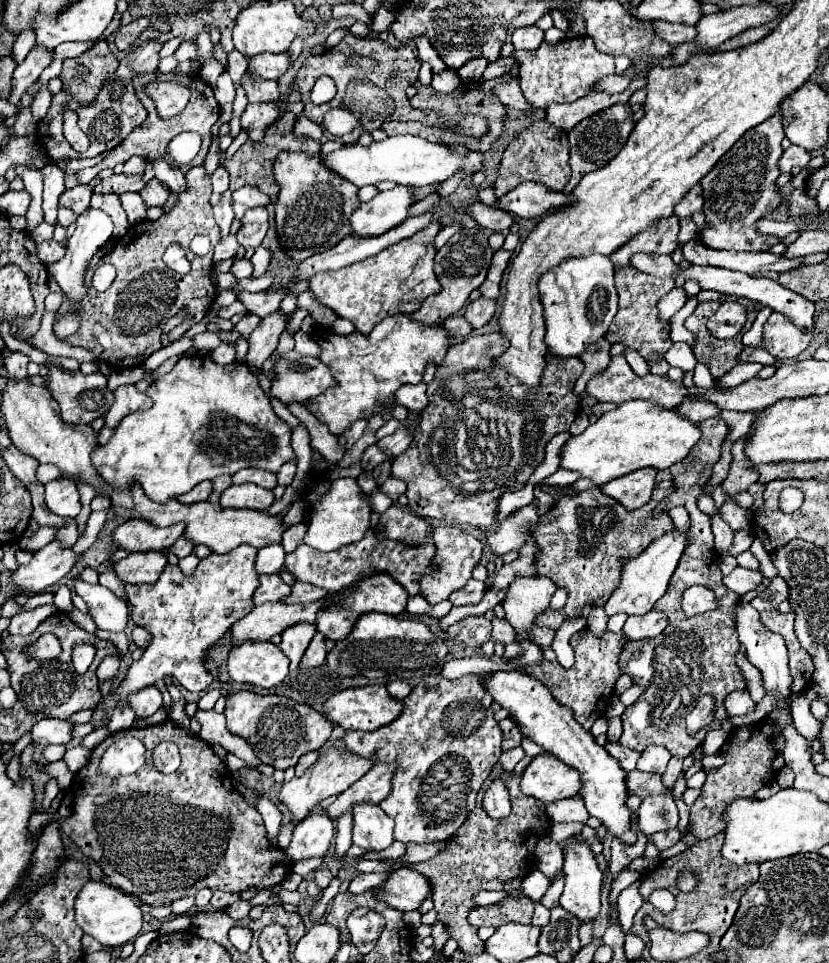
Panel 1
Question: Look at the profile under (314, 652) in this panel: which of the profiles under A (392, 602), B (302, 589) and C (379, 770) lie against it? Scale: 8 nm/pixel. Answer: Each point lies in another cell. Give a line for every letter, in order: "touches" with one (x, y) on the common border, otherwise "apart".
A: touches (321, 633)
B: apart
C: apart

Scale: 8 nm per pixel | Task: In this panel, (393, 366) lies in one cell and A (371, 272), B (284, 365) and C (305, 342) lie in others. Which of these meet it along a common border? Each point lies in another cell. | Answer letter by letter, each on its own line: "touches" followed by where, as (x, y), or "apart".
A: touches (380, 322)
B: touches (330, 375)
C: touches (317, 344)

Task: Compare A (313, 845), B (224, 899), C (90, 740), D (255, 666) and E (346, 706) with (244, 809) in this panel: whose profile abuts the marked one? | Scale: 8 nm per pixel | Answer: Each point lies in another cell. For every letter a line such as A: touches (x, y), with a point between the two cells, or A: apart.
A: touches (288, 857)
B: touches (226, 891)
C: touches (102, 740)
D: apart
E: apart

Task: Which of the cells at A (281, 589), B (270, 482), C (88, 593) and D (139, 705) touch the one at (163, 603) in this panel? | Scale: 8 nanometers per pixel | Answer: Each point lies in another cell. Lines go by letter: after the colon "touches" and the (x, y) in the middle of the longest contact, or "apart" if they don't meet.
A: touches (256, 590)
B: apart
C: touches (129, 606)
D: touches (141, 688)

